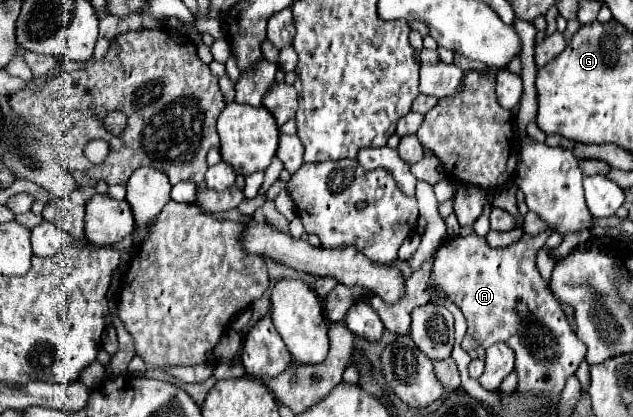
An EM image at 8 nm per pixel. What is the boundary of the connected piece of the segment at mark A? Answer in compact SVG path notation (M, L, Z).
M540 232L536 236L523 234L522 239L504 249L491 248L488 246L486 238L480 238L478 234L448 238L436 252L434 270L430 276L430 288L434 288L434 286L442 288L464 314L464 318L468 322L468 330L466 330L462 348L466 352L472 350L476 344L486 348L490 344L504 342L516 354L516 372L518 372L520 390L560 394L566 378L572 376L576 372L578 364L584 360L586 346L570 330L556 298L546 288L546 282L542 280L542 276L536 268L536 252L546 244L548 236L550 234L546 234L546 232Z

